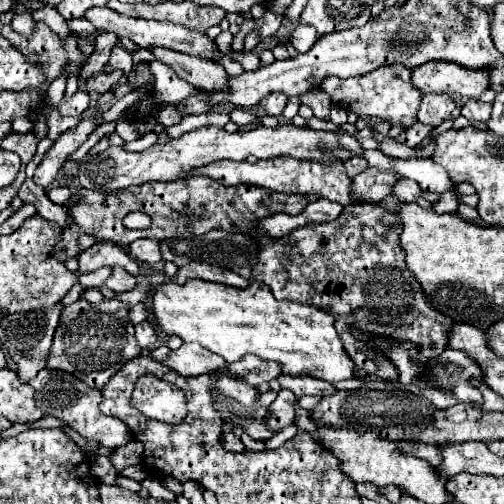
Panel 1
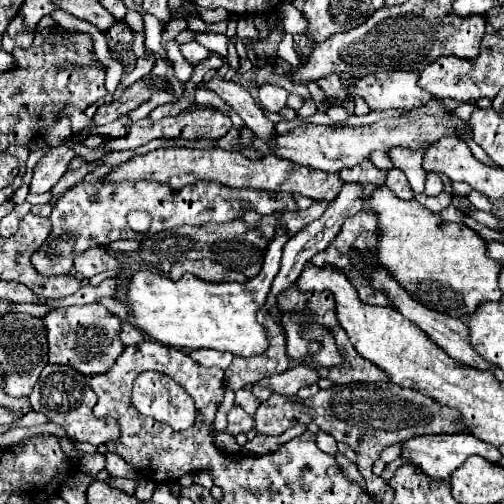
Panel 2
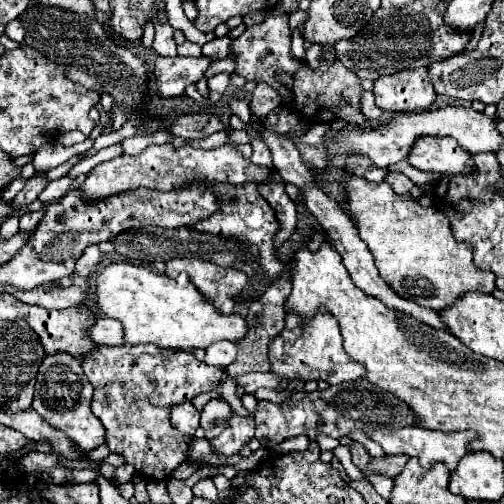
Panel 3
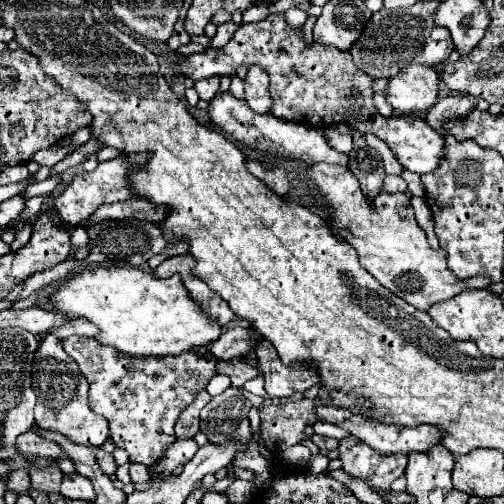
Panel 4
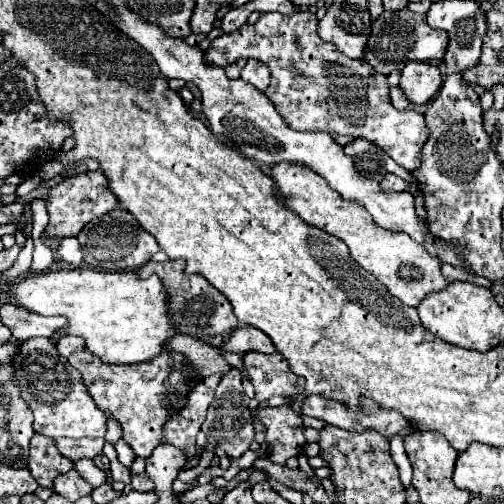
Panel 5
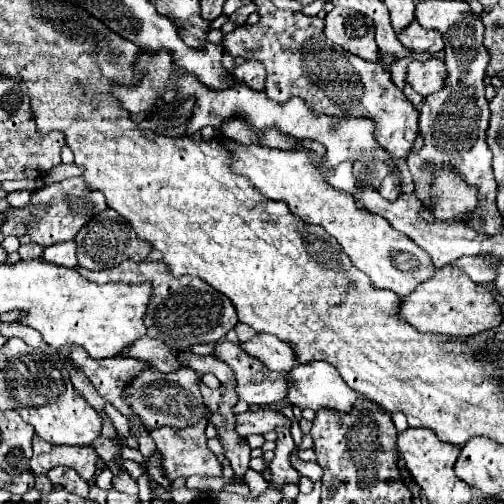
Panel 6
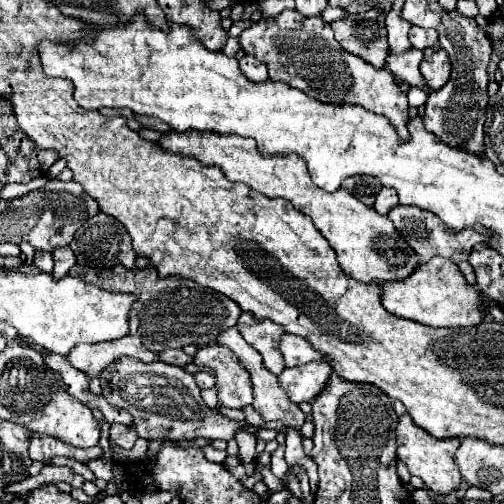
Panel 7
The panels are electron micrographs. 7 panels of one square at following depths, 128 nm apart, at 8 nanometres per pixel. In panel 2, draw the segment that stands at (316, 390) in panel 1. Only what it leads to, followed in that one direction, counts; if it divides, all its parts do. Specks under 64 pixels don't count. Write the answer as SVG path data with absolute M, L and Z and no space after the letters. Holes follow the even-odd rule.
M294 364L282 374L274 374L270 378L260 380L262 386L274 386L274 392L284 396L296 396L296 392L304 386L318 384L320 374L314 368L308 368L306 364Z

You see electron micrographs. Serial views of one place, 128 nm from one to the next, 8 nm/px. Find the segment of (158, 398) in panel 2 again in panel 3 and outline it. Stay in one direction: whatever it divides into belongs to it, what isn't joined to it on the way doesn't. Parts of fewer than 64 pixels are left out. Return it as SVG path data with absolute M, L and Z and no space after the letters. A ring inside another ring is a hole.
M184 402L170 408L170 424L182 434L192 436L198 428L198 420L200 420L200 412L192 406L192 402Z

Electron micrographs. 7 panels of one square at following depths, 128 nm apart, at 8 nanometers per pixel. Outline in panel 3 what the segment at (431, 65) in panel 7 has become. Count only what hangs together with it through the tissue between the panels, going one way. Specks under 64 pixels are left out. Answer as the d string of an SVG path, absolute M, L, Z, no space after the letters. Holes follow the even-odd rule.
M414 68L392 76L380 76L374 82L372 92L376 98L376 106L386 112L426 110L436 100L436 92L428 82L426 68Z

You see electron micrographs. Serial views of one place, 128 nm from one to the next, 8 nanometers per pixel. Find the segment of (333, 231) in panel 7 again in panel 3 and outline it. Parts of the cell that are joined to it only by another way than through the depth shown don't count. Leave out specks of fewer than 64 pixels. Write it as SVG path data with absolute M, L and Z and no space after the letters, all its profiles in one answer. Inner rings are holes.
M344 174L344 186L348 192L348 214L370 248L380 276L396 294L442 312L466 292L494 292L494 272L474 266L472 246L454 240L450 220L440 210L420 206L410 194L394 194L388 182L370 184L364 178Z

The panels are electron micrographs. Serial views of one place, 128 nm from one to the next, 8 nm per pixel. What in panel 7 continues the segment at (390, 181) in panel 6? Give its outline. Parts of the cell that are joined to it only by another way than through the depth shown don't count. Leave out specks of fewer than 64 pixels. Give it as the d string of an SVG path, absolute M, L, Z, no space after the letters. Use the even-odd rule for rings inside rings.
M382 188L378 194L376 194L376 202L374 202L374 208L380 212L380 214L388 214L388 208L396 206L398 204L398 196L396 196L396 190L394 188Z

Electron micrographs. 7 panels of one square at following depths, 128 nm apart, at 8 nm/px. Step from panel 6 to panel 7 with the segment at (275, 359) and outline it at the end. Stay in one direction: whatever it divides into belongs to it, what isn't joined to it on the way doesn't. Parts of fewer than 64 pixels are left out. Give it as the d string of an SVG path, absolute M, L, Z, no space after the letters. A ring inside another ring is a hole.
M284 334L280 338L280 354L284 356L286 366L302 366L312 360L328 360L326 356L320 356L308 340L302 340L300 336L294 334Z

